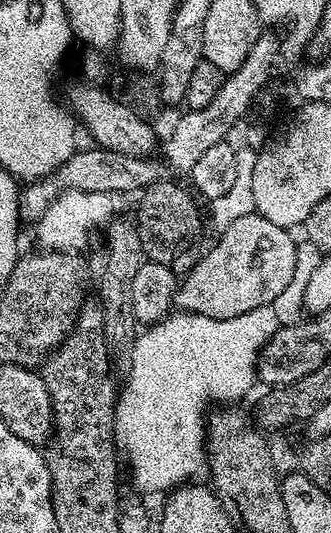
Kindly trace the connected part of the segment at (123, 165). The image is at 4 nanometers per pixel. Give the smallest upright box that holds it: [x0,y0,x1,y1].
[20,145,166,221]

